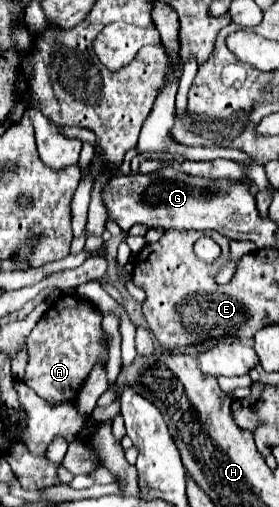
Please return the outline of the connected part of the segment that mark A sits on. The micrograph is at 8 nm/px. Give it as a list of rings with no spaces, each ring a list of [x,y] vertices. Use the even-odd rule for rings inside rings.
[[[62,296],[56,300],[26,338],[28,366],[22,380],[48,402],[74,400],[92,364],[102,354],[102,348],[98,346],[100,322],[102,316],[98,314],[98,308],[90,306],[90,302],[78,296]]]

